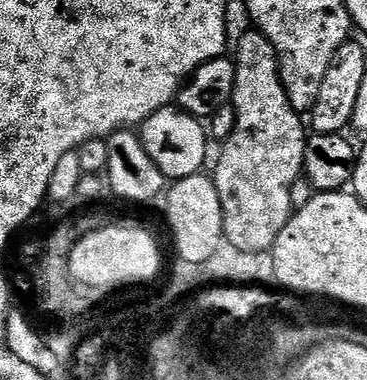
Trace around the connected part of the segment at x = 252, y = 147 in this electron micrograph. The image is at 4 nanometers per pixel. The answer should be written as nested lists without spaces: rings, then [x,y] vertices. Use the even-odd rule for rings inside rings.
[[[249,29],[237,43],[235,54],[235,77],[233,78],[234,131],[220,144],[221,156],[217,168],[211,171],[215,189],[219,189],[219,201],[223,205],[225,238],[235,249],[244,251],[269,251],[279,237],[283,225],[295,208],[291,201],[291,185],[302,178],[305,166],[305,140],[307,127],[301,124],[302,116],[287,101],[287,93],[281,84],[277,54],[262,31]]]

